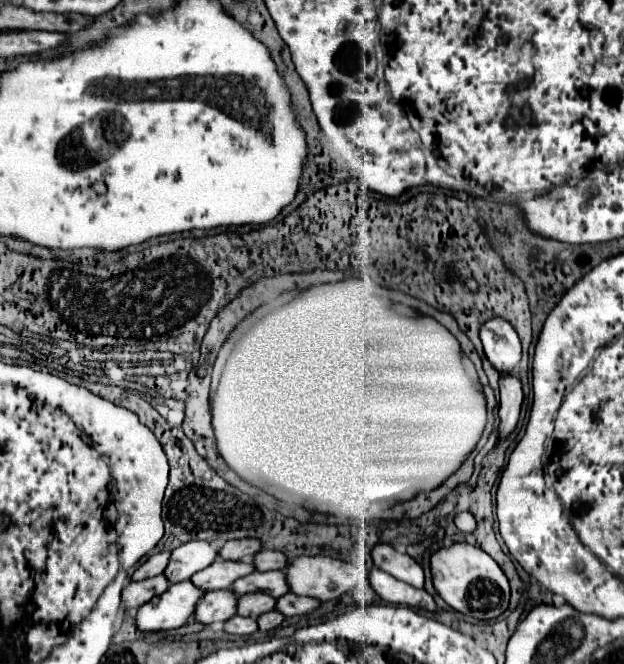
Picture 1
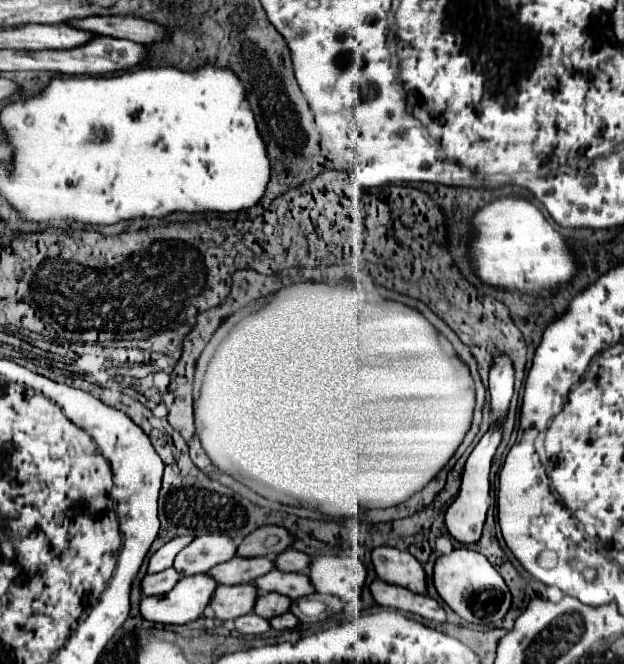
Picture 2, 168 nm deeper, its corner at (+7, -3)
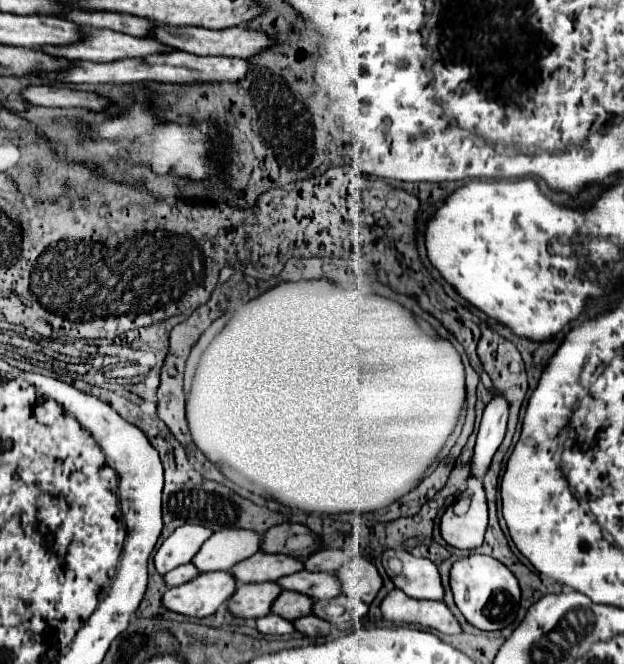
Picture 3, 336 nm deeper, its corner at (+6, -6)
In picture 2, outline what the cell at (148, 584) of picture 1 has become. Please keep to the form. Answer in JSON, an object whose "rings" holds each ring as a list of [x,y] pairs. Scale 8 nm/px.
{"rings":[[[175,568],[157,572],[157,574],[147,574],[141,582],[143,588],[143,596],[159,596],[169,592],[177,582],[181,580],[181,574]]]}

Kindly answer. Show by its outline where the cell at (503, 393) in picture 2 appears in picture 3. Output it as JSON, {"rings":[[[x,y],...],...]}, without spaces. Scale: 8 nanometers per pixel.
{"rings":[[[494,395],[484,409],[476,447],[474,447],[474,461],[472,461],[472,473],[476,477],[484,477],[492,461],[492,455],[504,441],[506,425],[508,425],[508,409],[510,403],[506,403],[504,395]]]}

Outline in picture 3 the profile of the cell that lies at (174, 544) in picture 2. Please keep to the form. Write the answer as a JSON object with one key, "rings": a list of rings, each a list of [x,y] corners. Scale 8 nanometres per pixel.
{"rings":[[[182,525],[178,527],[158,549],[154,555],[154,565],[160,575],[166,575],[178,565],[190,563],[190,559],[198,553],[200,545],[212,535],[210,529],[202,525]]]}

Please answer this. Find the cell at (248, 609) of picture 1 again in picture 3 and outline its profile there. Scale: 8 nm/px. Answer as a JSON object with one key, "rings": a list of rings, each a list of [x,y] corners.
{"rings":[[[282,591],[282,595],[278,595],[278,599],[272,603],[270,613],[280,615],[282,619],[294,621],[298,617],[310,615],[310,609],[312,609],[310,597],[306,597],[302,593],[296,593],[296,591]]]}

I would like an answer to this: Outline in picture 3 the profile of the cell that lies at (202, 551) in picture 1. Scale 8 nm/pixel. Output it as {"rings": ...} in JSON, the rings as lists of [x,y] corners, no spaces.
{"rings":[[[226,529],[212,533],[194,555],[194,567],[206,571],[230,571],[238,561],[252,557],[260,547],[260,535],[246,529]]]}

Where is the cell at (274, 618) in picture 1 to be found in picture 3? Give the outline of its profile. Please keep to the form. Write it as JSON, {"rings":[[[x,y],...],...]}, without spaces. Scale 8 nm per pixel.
{"rings":[[[308,615],[308,617],[302,617],[302,619],[296,619],[294,623],[294,629],[304,633],[304,635],[310,635],[310,637],[316,637],[316,635],[326,635],[330,633],[330,623],[314,617],[314,615]]]}

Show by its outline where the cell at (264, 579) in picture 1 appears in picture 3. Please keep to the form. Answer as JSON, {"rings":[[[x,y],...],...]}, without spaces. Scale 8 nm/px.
{"rings":[[[300,571],[294,575],[286,575],[284,579],[278,579],[278,587],[286,589],[286,591],[298,591],[302,595],[310,595],[314,601],[332,599],[340,593],[338,579],[332,573]]]}

